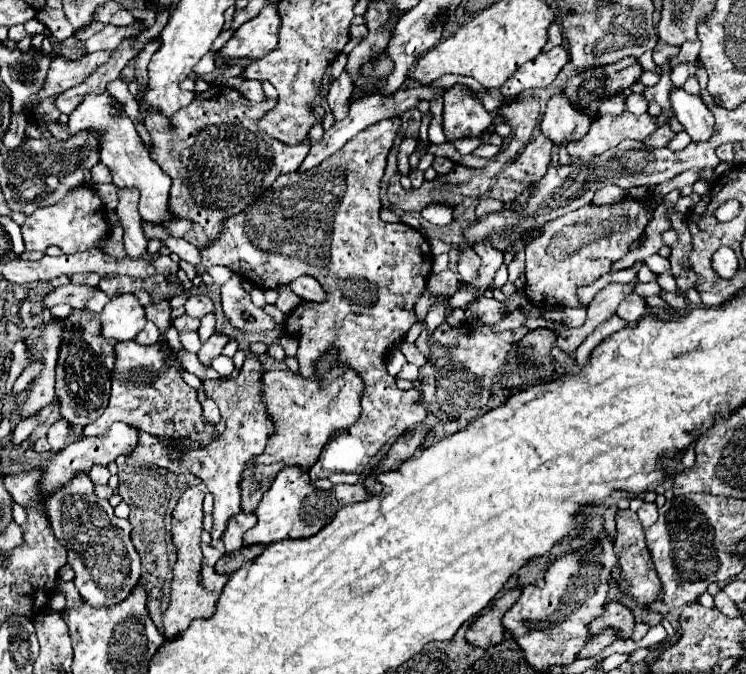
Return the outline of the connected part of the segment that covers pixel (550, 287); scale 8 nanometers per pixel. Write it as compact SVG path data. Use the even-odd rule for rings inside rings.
M618 201L614 205L594 205L588 203L578 211L558 217L542 227L542 235L526 245L526 297L534 305L562 305L562 307L578 307L576 289L580 285L592 285L604 273L610 271L612 263L622 259L630 245L644 233L646 223L650 221L652 213L644 207L644 201Z

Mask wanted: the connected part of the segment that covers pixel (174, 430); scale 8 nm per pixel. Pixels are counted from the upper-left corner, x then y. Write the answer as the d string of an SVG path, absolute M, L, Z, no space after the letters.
M136 341L116 343L114 347L116 363L112 371L112 393L104 415L88 425L82 435L96 437L102 435L114 421L124 421L140 433L168 435L174 439L188 439L196 443L210 443L216 439L214 425L204 425L202 407L196 391L182 379L182 363L172 347L162 347L160 343L144 347Z

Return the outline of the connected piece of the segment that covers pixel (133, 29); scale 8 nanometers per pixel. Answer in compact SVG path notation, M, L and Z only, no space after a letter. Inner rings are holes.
M134 21L128 27L112 27L112 25L108 25L100 33L96 33L88 41L84 41L82 47L84 47L86 53L94 53L94 51L114 51L124 37L138 35L142 31L144 31L144 25L140 21Z

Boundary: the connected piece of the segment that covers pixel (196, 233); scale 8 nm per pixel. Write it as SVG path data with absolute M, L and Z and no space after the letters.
M214 85L198 93L188 107L172 117L176 133L168 133L168 117L146 115L144 125L152 139L152 159L172 177L168 209L176 219L192 221L192 229L184 233L184 239L194 247L206 249L220 239L228 217L242 213L278 175L298 171L308 155L310 137L300 145L284 145L258 127L258 119L274 107L276 99L252 103L236 89Z

